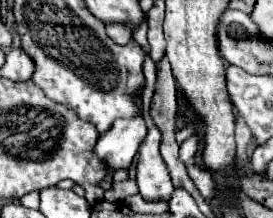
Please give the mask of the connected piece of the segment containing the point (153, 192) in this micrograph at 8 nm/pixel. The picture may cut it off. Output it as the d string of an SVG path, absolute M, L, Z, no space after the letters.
M144 113L144 117L148 125L148 135L138 151L136 183L138 183L140 195L146 201L168 201L174 191L174 186L158 149L162 133L154 125L150 113Z

